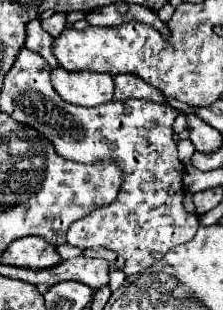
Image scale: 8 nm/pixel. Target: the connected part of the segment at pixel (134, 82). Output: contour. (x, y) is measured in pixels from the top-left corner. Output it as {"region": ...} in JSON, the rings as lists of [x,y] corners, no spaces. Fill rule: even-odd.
{"region":[[[116,75],[114,77],[116,89],[114,89],[114,99],[116,101],[126,101],[126,99],[148,99],[156,103],[164,103],[164,95],[142,81],[140,77],[134,75]]]}

